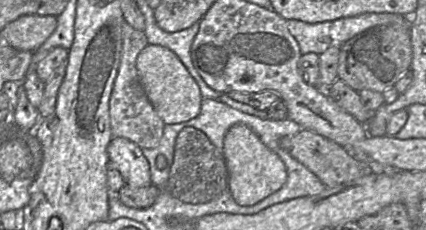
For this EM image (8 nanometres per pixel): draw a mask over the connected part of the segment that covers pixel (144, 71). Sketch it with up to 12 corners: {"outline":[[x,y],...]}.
{"outline":[[148,44],[136,68],[165,124],[200,113],[199,86],[172,50]]}

